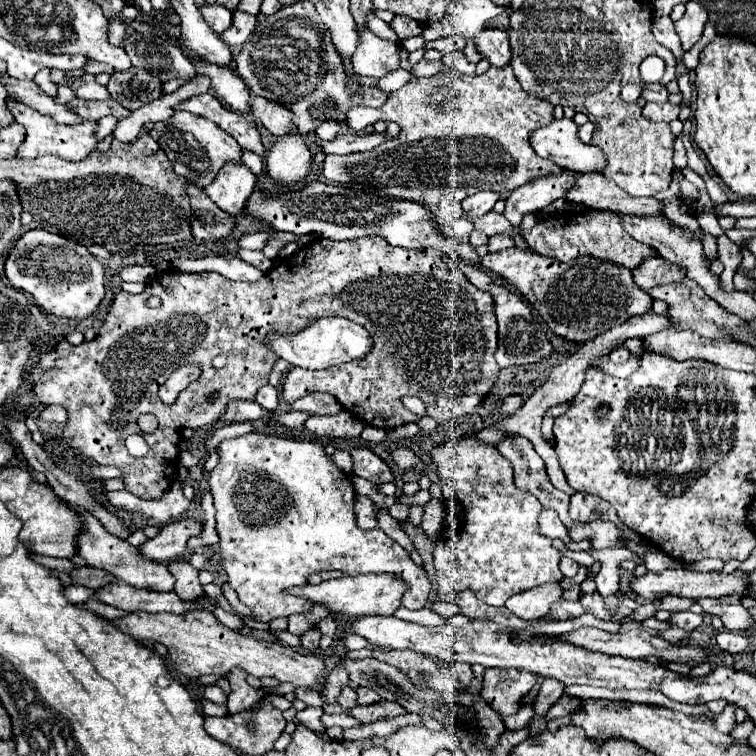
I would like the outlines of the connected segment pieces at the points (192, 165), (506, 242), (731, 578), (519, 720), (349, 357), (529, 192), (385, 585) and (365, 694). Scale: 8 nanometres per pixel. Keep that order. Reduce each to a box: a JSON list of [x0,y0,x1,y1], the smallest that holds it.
[[150,111,242,189],[488,233,514,252],[630,567,748,599],[501,684,540,730],[268,317,374,369],[504,169,576,225],[288,575,404,617],[356,687,380,705]]

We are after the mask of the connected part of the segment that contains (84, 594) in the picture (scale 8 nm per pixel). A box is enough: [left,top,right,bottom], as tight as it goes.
[66,585,94,603]

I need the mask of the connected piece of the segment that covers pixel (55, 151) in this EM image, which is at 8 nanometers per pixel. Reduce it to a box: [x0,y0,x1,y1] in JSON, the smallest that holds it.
[8,103,100,161]

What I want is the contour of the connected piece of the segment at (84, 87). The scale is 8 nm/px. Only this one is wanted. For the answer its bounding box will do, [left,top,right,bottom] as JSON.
[68,75,110,99]

